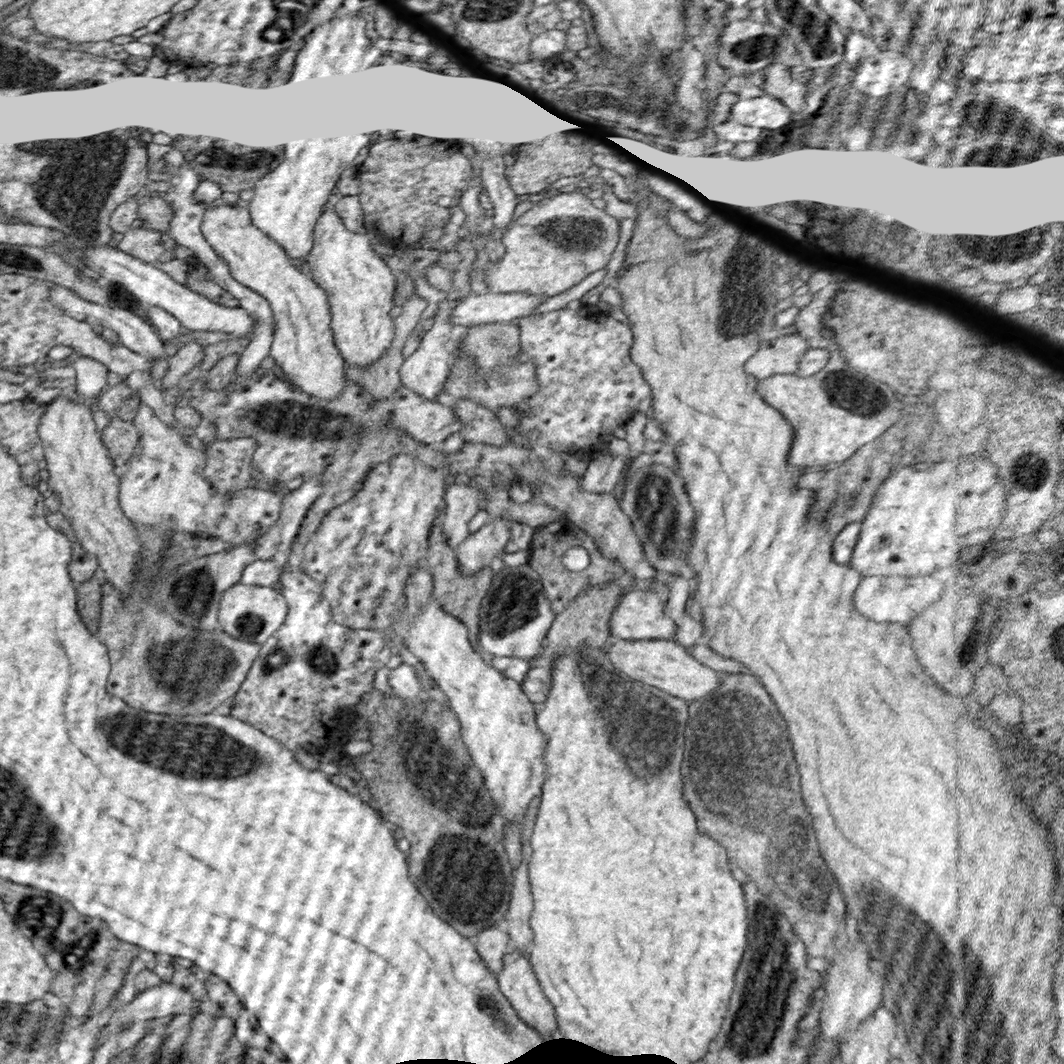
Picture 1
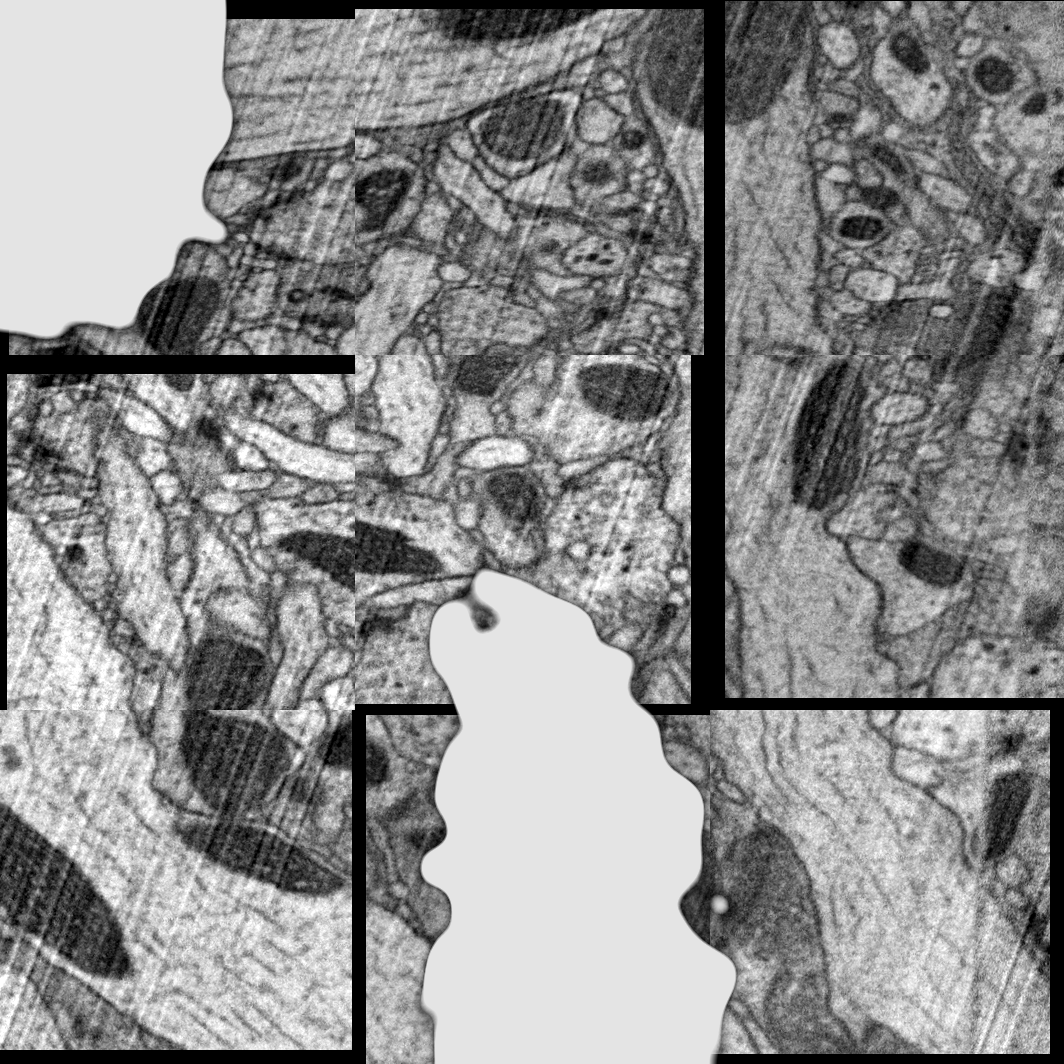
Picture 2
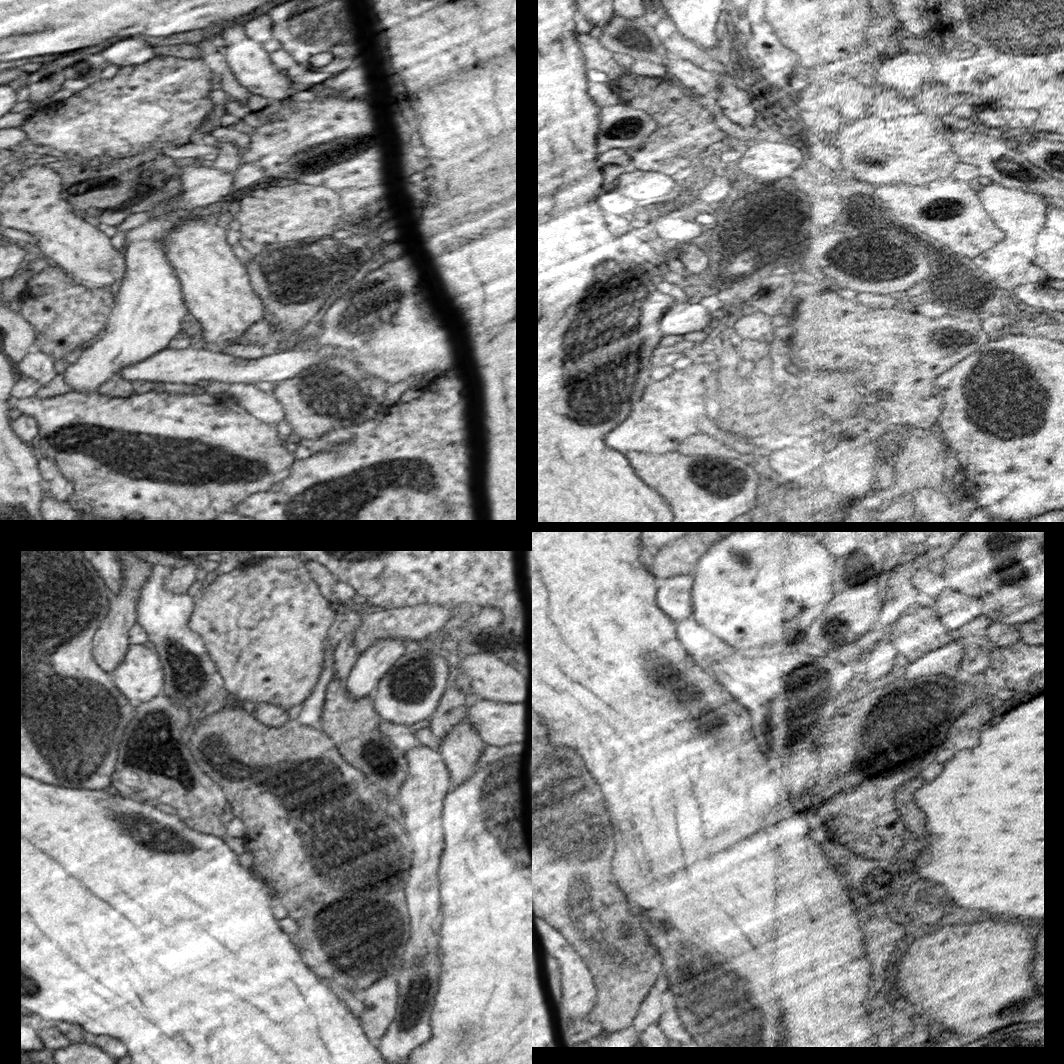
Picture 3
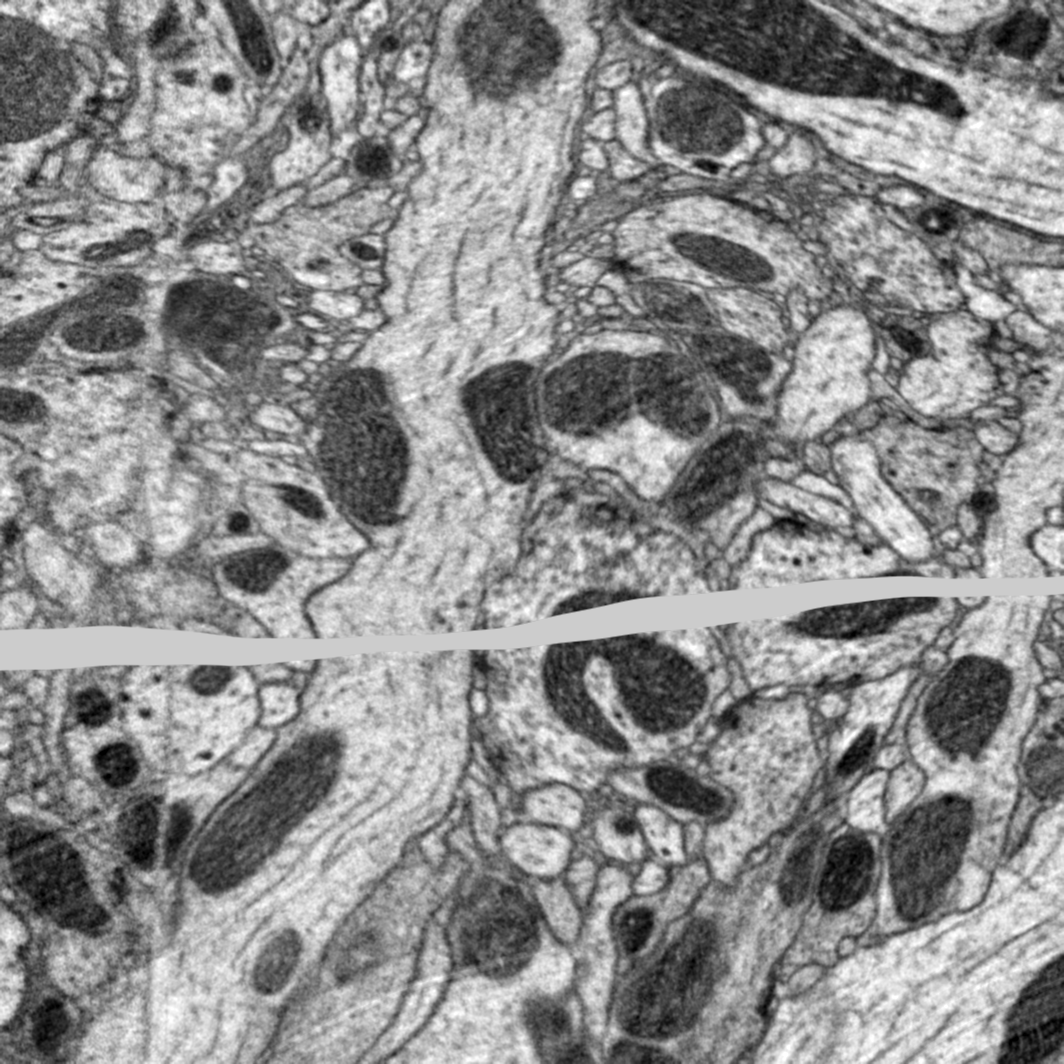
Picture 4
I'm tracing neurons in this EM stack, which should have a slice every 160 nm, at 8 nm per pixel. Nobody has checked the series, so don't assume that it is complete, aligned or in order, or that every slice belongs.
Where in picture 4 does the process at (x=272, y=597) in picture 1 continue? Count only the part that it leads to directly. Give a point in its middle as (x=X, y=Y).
(x=862, y=807)

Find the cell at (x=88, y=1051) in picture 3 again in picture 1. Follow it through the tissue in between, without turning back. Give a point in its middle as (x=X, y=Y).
(x=166, y=999)

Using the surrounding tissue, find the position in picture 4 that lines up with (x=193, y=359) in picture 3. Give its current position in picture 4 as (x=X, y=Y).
(x=814, y=488)

